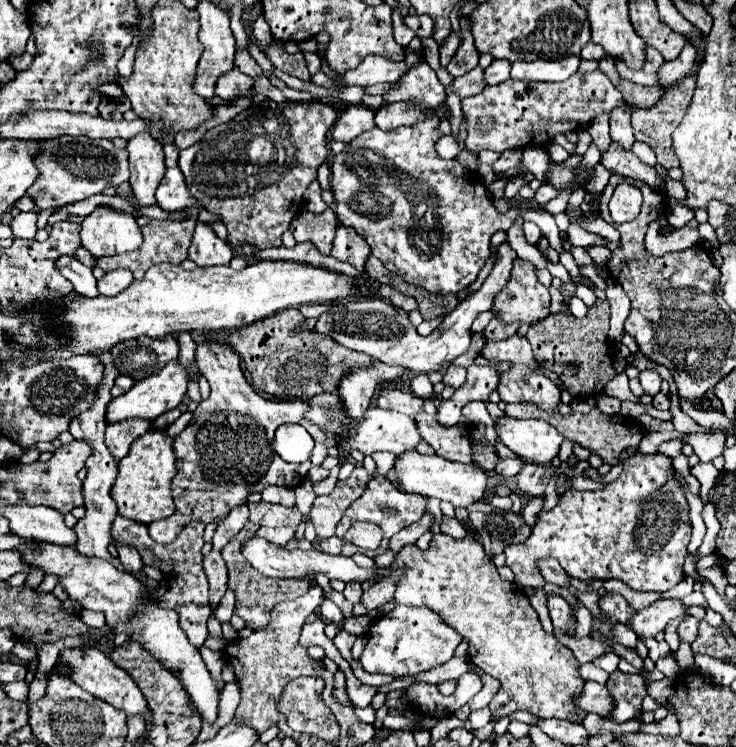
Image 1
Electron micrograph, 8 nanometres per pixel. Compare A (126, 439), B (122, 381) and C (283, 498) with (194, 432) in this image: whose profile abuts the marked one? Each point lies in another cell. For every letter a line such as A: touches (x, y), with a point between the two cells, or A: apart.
A: apart
B: apart
C: touches (277, 485)

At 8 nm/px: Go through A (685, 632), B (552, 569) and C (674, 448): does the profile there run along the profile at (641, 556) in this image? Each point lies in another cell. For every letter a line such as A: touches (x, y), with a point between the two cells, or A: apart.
A: apart
B: touches (557, 561)
C: touches (666, 454)

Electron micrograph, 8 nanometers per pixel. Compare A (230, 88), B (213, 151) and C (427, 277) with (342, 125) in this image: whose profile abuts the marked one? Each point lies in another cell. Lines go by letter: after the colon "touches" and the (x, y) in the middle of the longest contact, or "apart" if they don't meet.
A: apart
B: touches (333, 126)
C: touches (360, 135)

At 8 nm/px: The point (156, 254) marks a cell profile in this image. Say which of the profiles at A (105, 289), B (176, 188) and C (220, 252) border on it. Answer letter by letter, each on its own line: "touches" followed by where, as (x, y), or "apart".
A: touches (125, 269)
B: touches (187, 207)
C: touches (191, 238)

